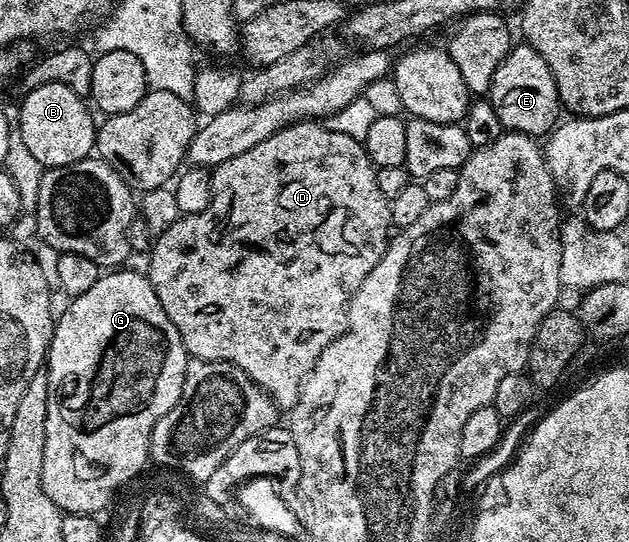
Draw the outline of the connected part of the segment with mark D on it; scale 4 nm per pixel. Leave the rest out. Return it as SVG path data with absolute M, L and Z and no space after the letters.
M317 120L292 122L290 126L284 126L279 132L267 136L267 140L255 144L255 148L247 148L247 152L219 164L212 171L211 185L213 194L203 212L182 214L175 224L171 224L171 228L156 235L149 254L149 283L155 288L155 296L159 296L159 304L163 304L163 312L167 312L171 324L175 324L185 345L186 355L201 358L204 362L234 362L243 368L243 372L247 372L256 386L269 394L282 411L292 411L293 405L299 400L301 385L311 368L315 368L323 348L335 341L349 325L349 302L353 299L353 293L359 284L363 284L371 268L379 264L389 246L393 226L389 199L379 192L377 167L367 156L364 145L358 139L335 132L328 124Z

